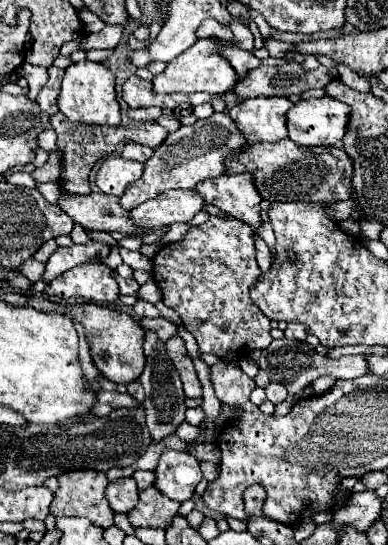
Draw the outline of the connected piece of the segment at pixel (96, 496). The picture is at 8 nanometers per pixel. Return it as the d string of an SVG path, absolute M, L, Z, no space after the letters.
M66 472L58 480L60 490L50 506L54 516L86 516L102 528L114 524L114 512L104 495L108 480L102 472Z

